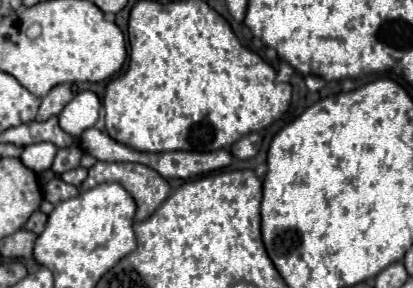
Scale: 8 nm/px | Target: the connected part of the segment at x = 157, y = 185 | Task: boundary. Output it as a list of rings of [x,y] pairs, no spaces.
[[[98,161],[88,169],[88,177],[82,181],[82,189],[92,189],[100,183],[120,183],[136,201],[134,221],[150,217],[160,203],[168,197],[170,185],[154,169],[140,163],[104,163]]]

